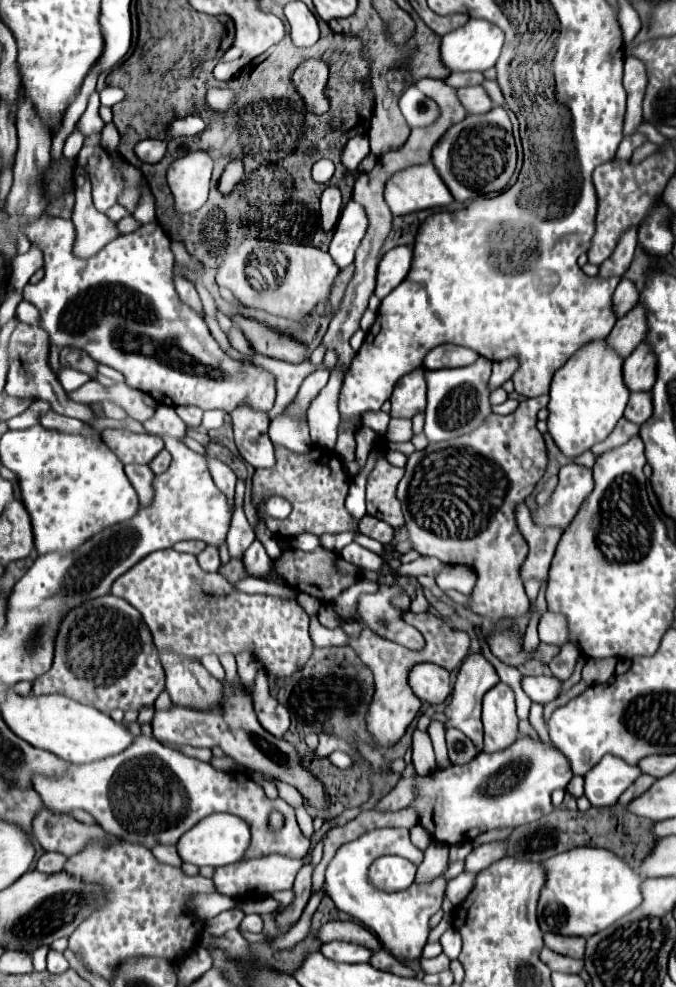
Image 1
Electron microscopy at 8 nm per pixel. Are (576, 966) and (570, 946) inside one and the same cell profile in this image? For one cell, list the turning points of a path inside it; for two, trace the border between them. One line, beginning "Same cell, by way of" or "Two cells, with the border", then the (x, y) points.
Two cells, with the border (544, 946), (551, 949), (551, 951), (555, 951), (555, 953), (560, 953), (561, 955), (566, 955), (567, 957), (574, 957), (575, 959), (584, 958)

